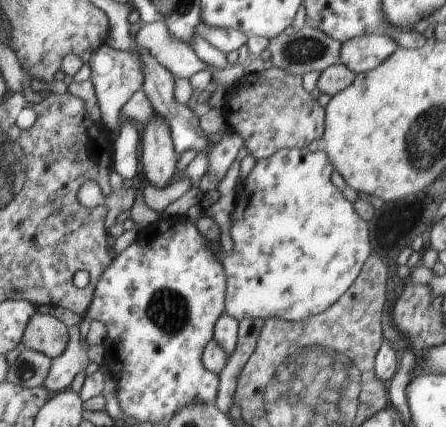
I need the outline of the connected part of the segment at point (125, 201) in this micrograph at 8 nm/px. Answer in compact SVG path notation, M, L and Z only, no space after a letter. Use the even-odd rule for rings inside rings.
M111 168L109 173L109 185L111 185L111 192L107 195L105 205L107 207L107 214L103 223L106 232L107 252L108 256L113 260L116 257L114 252L114 243L117 238L110 234L110 228L115 225L115 220L124 211L130 211L134 203L136 193L133 190L125 190L123 185L124 178L118 172Z

